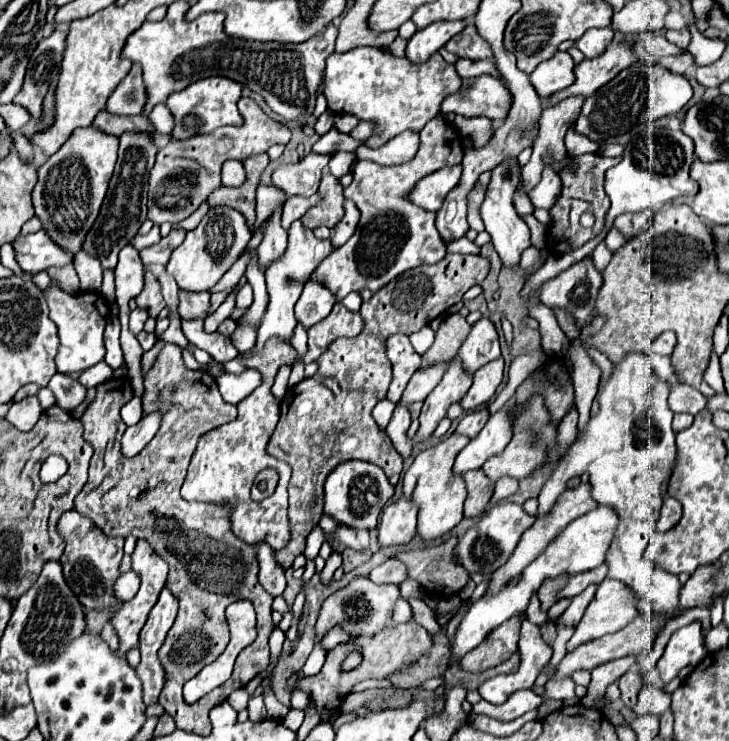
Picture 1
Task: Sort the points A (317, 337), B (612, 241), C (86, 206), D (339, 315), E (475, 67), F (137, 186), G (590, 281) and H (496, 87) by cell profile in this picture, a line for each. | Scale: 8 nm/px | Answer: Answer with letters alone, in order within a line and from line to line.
A D
B
C
E
F
G
H

